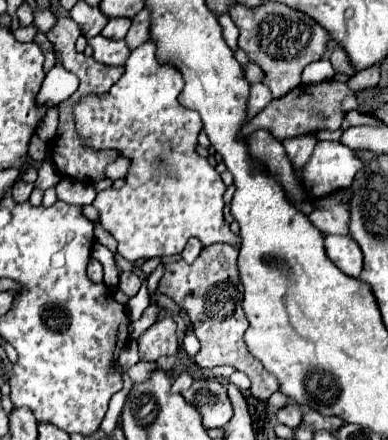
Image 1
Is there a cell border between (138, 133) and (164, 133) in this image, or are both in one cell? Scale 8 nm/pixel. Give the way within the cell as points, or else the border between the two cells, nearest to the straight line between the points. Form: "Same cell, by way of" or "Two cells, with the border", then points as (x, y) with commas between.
Same cell, by way of (141, 132)

